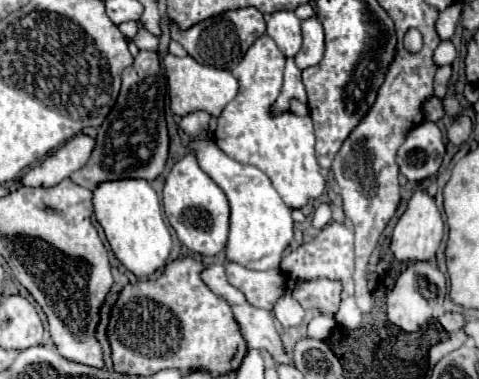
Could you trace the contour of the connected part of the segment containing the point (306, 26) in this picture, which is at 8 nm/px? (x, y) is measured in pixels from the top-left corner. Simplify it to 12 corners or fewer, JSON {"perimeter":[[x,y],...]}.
{"perimeter":[[317,17],[301,23],[303,47],[295,63],[303,71],[323,59],[323,25]]}

